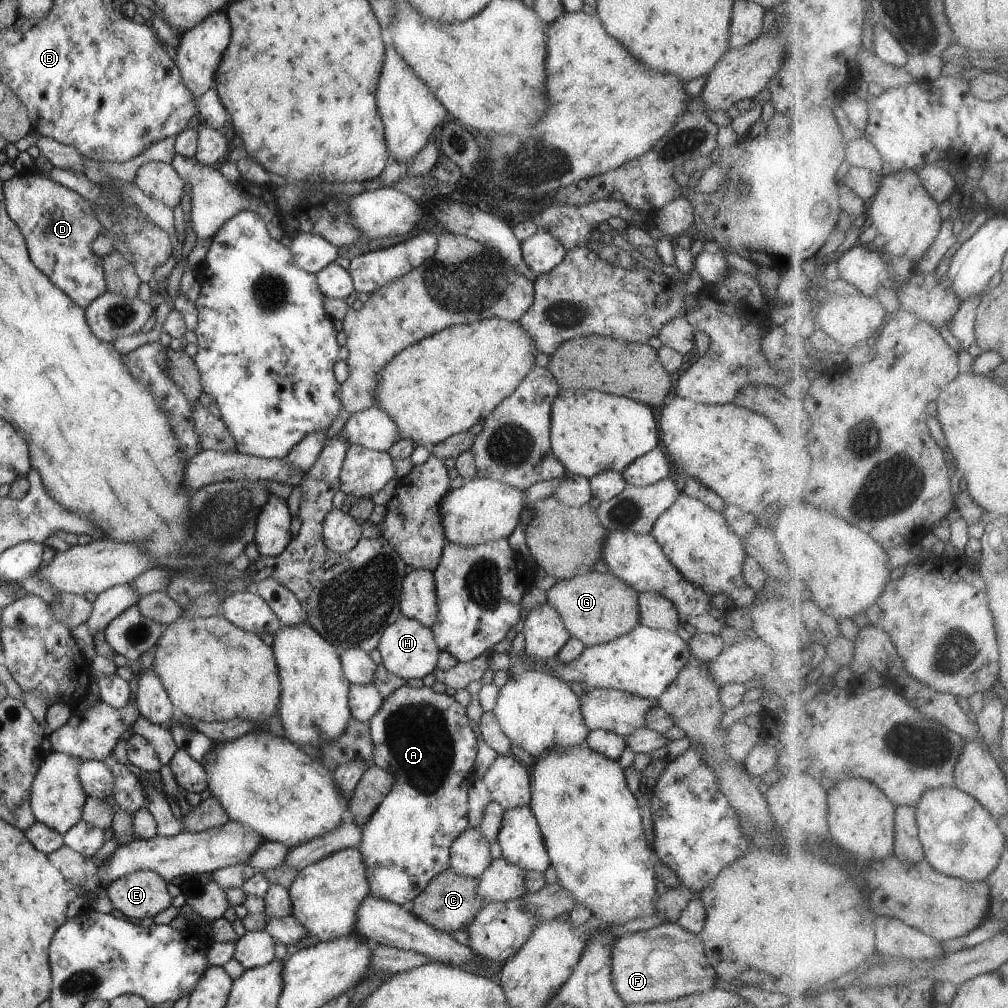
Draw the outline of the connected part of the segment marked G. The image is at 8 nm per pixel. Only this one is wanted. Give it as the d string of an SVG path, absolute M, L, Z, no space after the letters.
M589 570L587 573L576 575L570 580L561 580L554 584L547 594L547 601L558 611L572 637L581 640L585 647L606 644L640 624L639 592L612 573L602 573Z

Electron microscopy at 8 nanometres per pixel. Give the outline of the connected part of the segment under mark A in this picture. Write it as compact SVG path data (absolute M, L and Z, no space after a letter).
M407 684L394 690L394 692L383 700L380 710L372 716L368 723L374 743L373 764L385 770L391 770L395 775L395 783L390 789L390 792L380 801L370 820L362 827L362 838L359 849L364 855L366 863L366 876L369 882L370 895L402 905L410 902L410 900L414 900L426 888L426 885L432 878L449 867L452 843L461 832L464 832L464 829L470 827L467 817L469 809L467 794L473 782L470 782L470 778L466 778L466 776L472 776L472 768L474 768L477 755L477 738L472 731L472 726L470 726L467 707L462 706L455 699L454 693L450 691L445 693L434 692L431 686L426 685L411 687Z

